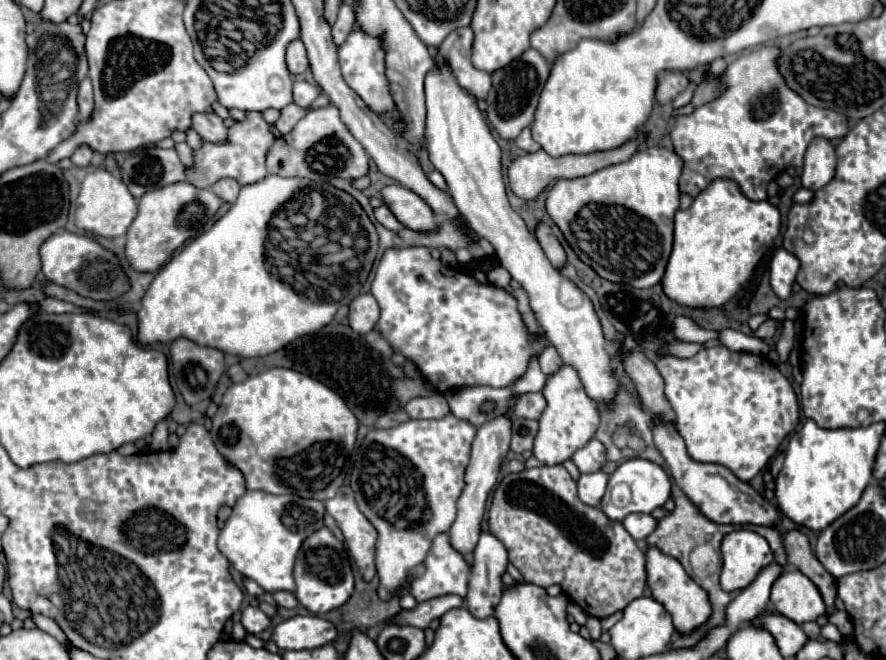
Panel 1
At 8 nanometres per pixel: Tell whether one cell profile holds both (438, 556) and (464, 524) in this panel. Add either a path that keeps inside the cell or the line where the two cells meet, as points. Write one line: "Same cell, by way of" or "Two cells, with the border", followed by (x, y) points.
Two cells, with the border (449, 531), (452, 546), (458, 552), (461, 552), (466, 557), (469, 565), (471, 565)

